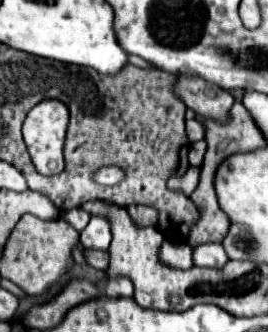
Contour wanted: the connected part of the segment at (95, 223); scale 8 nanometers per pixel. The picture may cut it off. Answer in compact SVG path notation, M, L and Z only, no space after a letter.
M91 217L89 225L81 231L81 244L85 249L107 249L111 241L109 223L103 217Z

